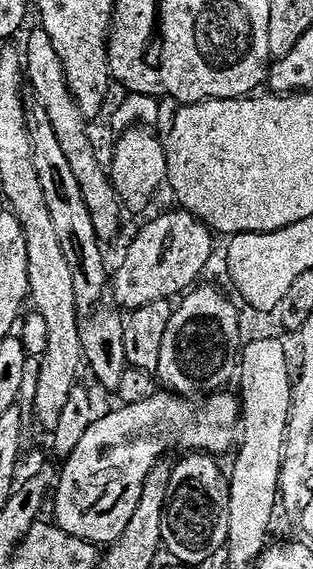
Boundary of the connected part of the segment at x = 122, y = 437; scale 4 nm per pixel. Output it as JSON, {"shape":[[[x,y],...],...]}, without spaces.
{"shape":[[[159,391],[150,399],[113,408],[106,419],[93,421],[82,443],[63,462],[64,470],[59,470],[54,490],[55,524],[97,547],[116,542],[138,509],[147,476],[157,462],[168,457],[168,449],[180,448],[184,455],[221,455],[232,440],[234,445],[242,421],[242,401],[235,392],[228,392],[213,392],[199,405],[196,399]]]}

